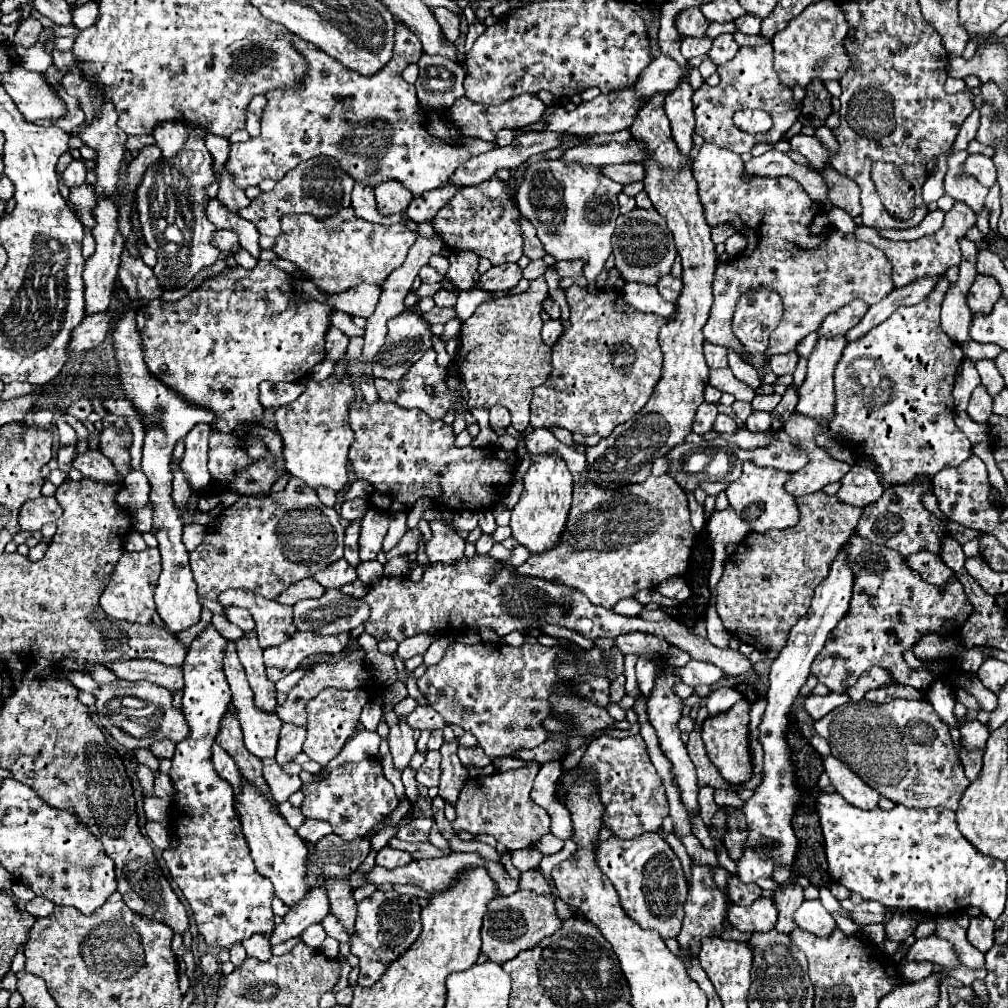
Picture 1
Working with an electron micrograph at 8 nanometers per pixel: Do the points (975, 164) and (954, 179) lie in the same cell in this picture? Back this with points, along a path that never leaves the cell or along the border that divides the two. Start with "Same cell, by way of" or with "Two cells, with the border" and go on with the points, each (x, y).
Two cells, with the border (969, 155), (966, 161), (963, 163), (964, 171), (968, 175), (973, 175), (974, 177), (976, 177), (976, 179), (982, 185), (989, 186)

